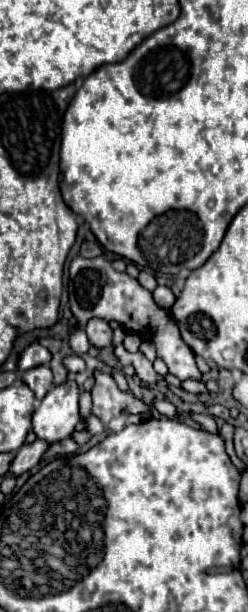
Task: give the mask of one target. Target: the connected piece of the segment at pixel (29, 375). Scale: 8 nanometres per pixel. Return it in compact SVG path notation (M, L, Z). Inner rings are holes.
M40 365L40 367L26 371L22 375L22 381L34 391L36 399L42 399L42 395L46 395L46 391L50 391L50 387L52 387L52 371L50 371L50 367Z

